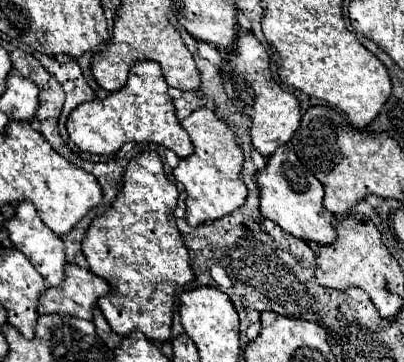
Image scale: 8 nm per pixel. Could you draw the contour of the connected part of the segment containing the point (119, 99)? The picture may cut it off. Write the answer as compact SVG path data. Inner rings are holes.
M137 61L127 77L123 89L107 95L105 99L85 101L71 111L67 119L69 139L81 149L97 155L111 155L121 149L123 143L157 143L177 153L177 157L189 157L193 153L193 143L185 129L181 129L173 101L167 93L169 85L163 79L161 65L155 61Z

